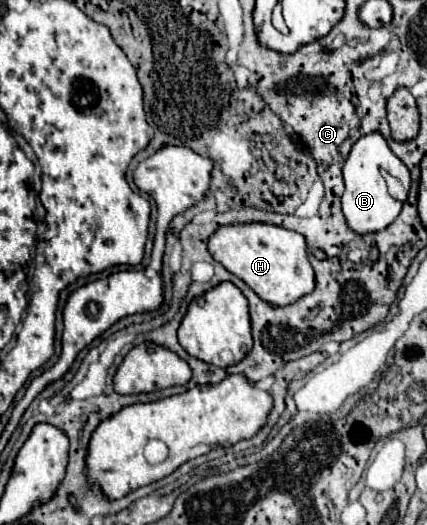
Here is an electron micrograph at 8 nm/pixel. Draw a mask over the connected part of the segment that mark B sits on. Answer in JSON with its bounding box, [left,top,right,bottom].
[342,132,410,234]

